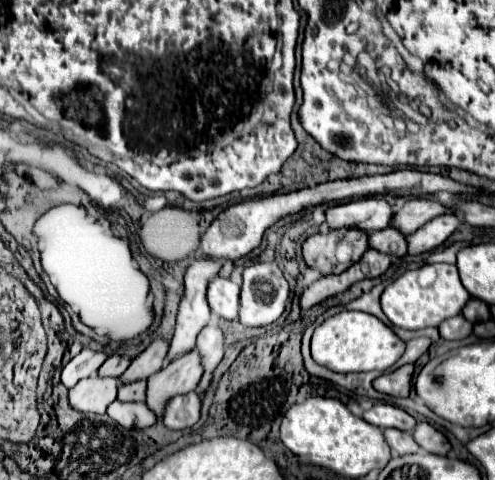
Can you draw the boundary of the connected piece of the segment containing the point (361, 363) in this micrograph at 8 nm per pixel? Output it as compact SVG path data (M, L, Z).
M341 311L325 319L315 329L311 339L311 355L315 363L339 373L387 371L397 363L403 351L405 351L405 343L393 333L393 329L389 329L377 317L359 311Z

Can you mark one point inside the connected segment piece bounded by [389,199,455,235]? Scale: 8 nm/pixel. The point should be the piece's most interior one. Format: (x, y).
(415, 213)

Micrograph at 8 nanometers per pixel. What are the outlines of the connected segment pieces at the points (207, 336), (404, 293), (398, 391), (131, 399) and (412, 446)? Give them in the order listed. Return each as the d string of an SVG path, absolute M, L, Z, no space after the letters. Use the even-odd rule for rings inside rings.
M207 325L199 337L197 337L197 347L195 347L201 355L201 363L203 363L203 377L199 381L199 393L205 395L209 385L211 385L211 379L213 379L213 371L217 369L217 365L221 363L223 359L223 331L217 327L217 325Z
M449 263L425 264L408 270L385 287L381 295L381 309L387 319L401 329L425 329L437 327L441 321L461 313L461 307L471 299L467 289L459 281L455 265Z
M403 365L397 371L383 373L381 377L375 379L373 387L379 393L393 395L393 397L409 397L411 391L411 377L413 377L413 365Z
M147 381L121 385L121 387L119 387L117 399L119 399L121 403L137 403L137 401L145 401L145 387L147 387Z
M385 429L385 439L389 443L389 447L393 451L397 451L399 455L407 455L407 453L417 453L419 445L415 443L411 433L399 431L399 429Z

